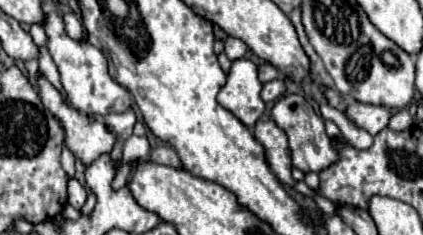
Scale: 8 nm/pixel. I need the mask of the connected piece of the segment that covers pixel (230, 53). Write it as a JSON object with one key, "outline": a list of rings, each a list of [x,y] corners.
{"outline":[[[228,38],[226,40],[226,56],[234,62],[234,60],[240,60],[244,54],[246,54],[246,44],[238,38]]]}

